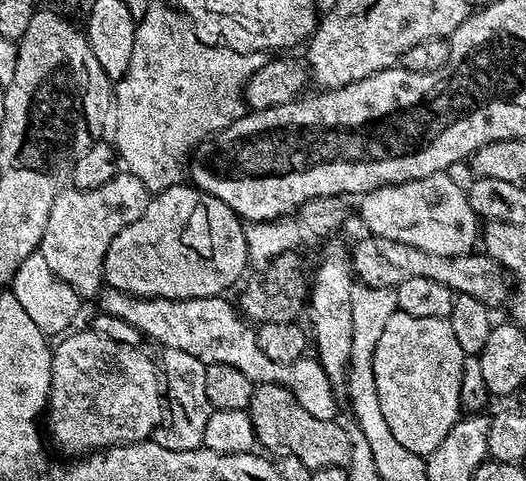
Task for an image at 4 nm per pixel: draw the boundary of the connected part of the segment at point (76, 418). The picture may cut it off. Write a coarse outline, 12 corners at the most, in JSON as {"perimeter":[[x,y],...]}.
{"perimeter":[[70,331],[48,421],[70,455],[147,440],[160,369],[133,344]]}

